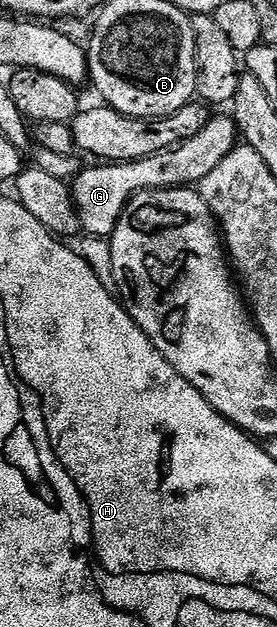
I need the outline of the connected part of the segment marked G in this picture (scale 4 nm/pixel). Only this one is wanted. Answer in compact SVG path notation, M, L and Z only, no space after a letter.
M228 114L212 116L194 137L167 151L122 164L99 163L82 168L72 180L70 191L80 227L86 236L109 238L131 196L147 190L183 189L200 184L224 157L236 147L239 139L237 125Z

